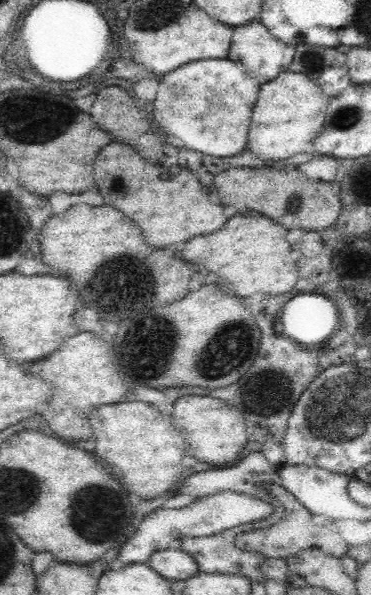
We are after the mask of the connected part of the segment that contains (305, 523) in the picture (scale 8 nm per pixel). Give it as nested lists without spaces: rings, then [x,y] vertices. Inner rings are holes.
[[[269,484],[265,489],[275,497],[275,504],[283,508],[281,522],[267,528],[242,529],[242,532],[235,536],[235,546],[244,551],[259,552],[266,558],[287,559],[291,553],[296,552],[300,547],[312,547],[318,545],[327,555],[339,559],[345,554],[347,544],[339,535],[334,523],[326,523],[318,526],[313,523],[313,515],[303,506],[295,495],[289,493],[281,484]],[[279,503],[279,505],[278,505]]]

